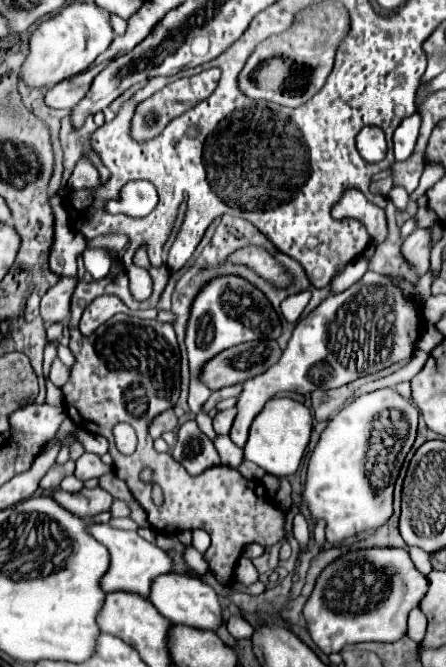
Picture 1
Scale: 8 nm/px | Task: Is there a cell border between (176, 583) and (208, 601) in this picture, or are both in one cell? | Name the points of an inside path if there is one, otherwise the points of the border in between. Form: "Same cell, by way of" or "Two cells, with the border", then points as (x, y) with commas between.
Same cell, by way of (203, 599)

